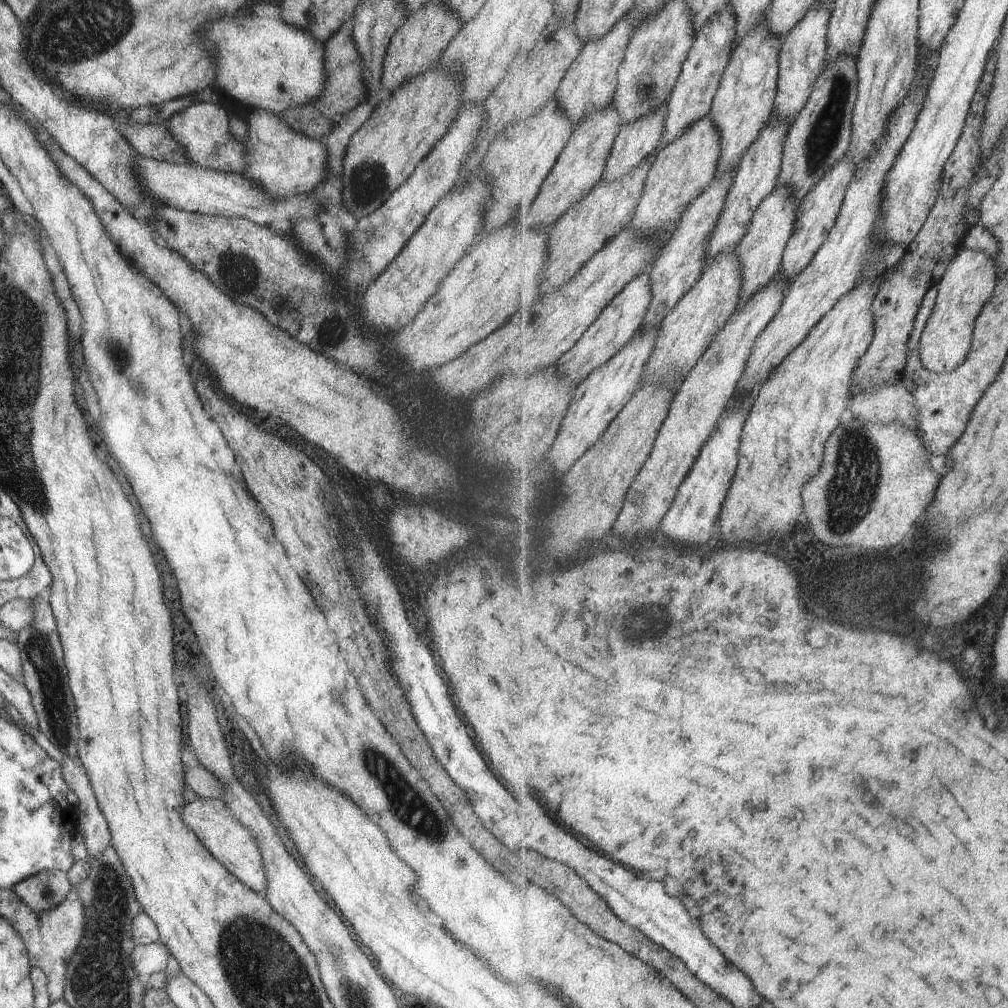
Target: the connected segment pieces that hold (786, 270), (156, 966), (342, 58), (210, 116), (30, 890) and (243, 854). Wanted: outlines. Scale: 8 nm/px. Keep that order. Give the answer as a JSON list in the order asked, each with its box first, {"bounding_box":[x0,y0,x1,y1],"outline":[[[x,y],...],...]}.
[{"bounding_box":[782,156,857,280],"outline":[[[845,156],[839,164],[836,164],[822,179],[816,188],[804,198],[798,206],[796,214],[796,229],[789,239],[788,248],[785,249],[782,260],[782,274],[787,279],[794,280],[812,264],[820,248],[828,241],[832,228],[836,225],[840,216],[840,210],[851,182],[855,180],[857,168]]]},{"bounding_box":[130,942,170,976],"outline":[[[154,942],[148,945],[135,945],[130,952],[132,967],[138,976],[163,971],[167,964],[167,956],[170,954],[166,946],[161,942]]]},{"bounding_box":[309,22,365,120],"outline":[[[344,22],[335,33],[324,42],[322,54],[322,69],[325,73],[324,89],[309,102],[323,117],[338,120],[338,117],[354,106],[357,106],[365,97],[365,87],[362,86],[360,61],[358,52],[352,43],[352,22]]]},{"bounding_box":[163,102,244,174],"outline":[[[194,102],[177,114],[172,114],[164,120],[163,125],[183,147],[184,156],[189,162],[204,169],[242,174],[244,142],[238,142],[230,136],[227,128],[228,118],[219,104]]]},{"bounding_box":[12,869,70,912],"outline":[[[43,869],[16,882],[12,891],[32,910],[41,912],[55,908],[70,891],[63,871]]]},{"bounding_box":[180,796,267,893],"outline":[[[196,796],[180,810],[182,821],[193,831],[201,844],[221,866],[254,893],[266,887],[267,881],[262,856],[251,831],[233,816],[221,798]]]}]

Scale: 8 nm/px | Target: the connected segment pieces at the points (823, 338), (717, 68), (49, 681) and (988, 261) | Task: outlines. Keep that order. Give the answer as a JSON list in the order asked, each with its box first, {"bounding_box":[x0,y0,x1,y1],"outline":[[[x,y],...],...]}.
[{"bounding_box":[721,276,882,544],"outline":[[[881,276],[847,293],[761,386],[741,435],[737,478],[733,478],[729,498],[721,512],[721,534],[727,542],[763,544],[773,538],[783,538],[797,528],[799,516],[805,512],[801,498],[803,486],[819,474],[825,444],[840,427],[843,412],[849,409],[855,369],[870,349],[875,334],[872,304],[882,283]]]},{"bounding_box":[647,4,736,162],"outline":[[[729,4],[719,16],[716,16],[701,31],[700,35],[696,36],[696,44],[693,45],[692,52],[689,53],[688,60],[685,61],[680,80],[677,81],[676,88],[673,89],[672,96],[668,100],[668,115],[663,138],[657,150],[647,159],[654,162],[657,152],[681,138],[692,125],[695,125],[701,119],[705,119],[712,112],[714,98],[733,53],[735,37],[736,20],[732,6]]]},{"bounding_box":[15,593,81,764],"outline":[[[42,593],[32,599],[30,623],[15,632],[19,651],[22,672],[21,681],[29,691],[32,707],[34,708],[36,727],[56,746],[65,756],[75,759],[81,764],[77,756],[77,715],[74,700],[67,686],[67,675],[62,659],[62,648],[56,629],[56,620],[46,594]]]},{"bounding_box":[920,248,998,373],"outline":[[[961,248],[948,272],[938,282],[936,305],[920,340],[920,359],[929,370],[952,373],[968,360],[977,317],[992,300],[998,279],[997,262],[992,255]]]}]

